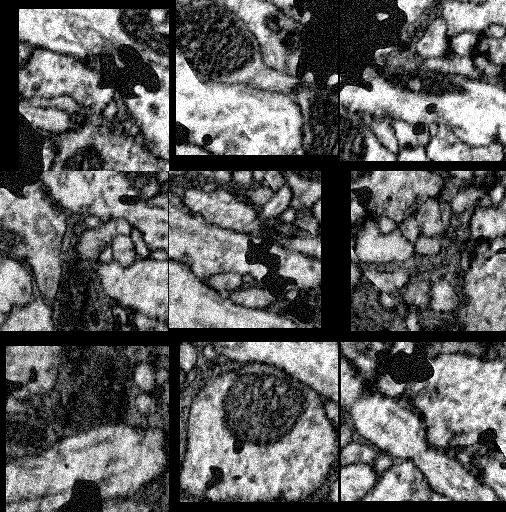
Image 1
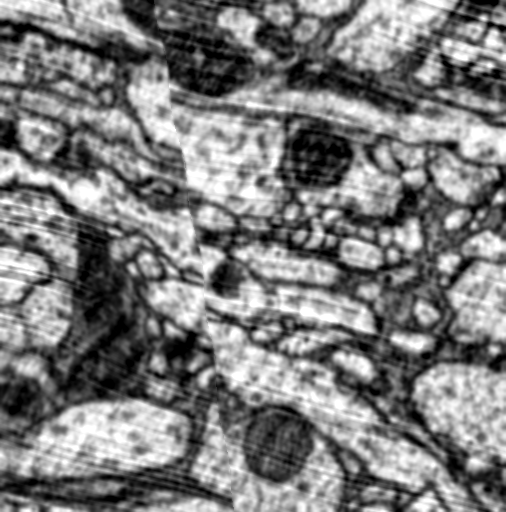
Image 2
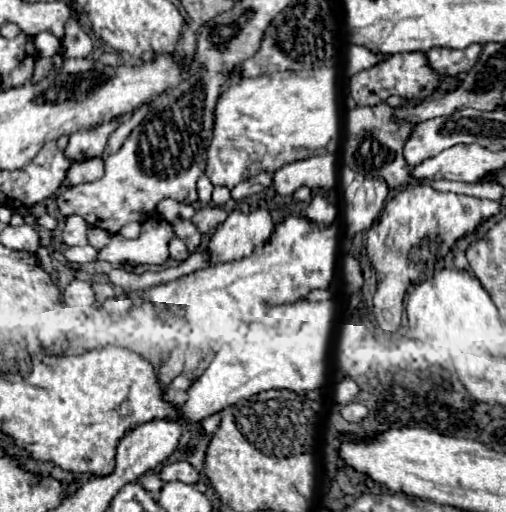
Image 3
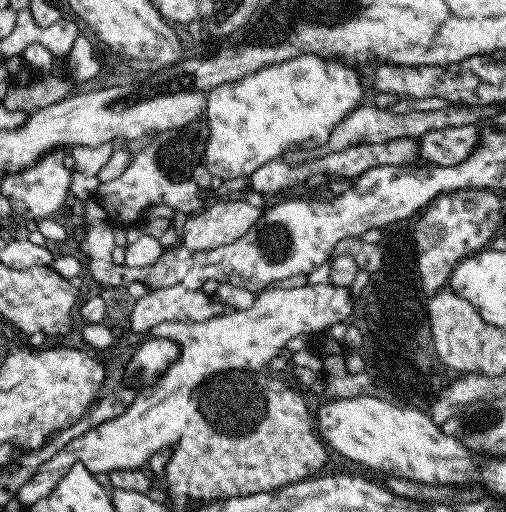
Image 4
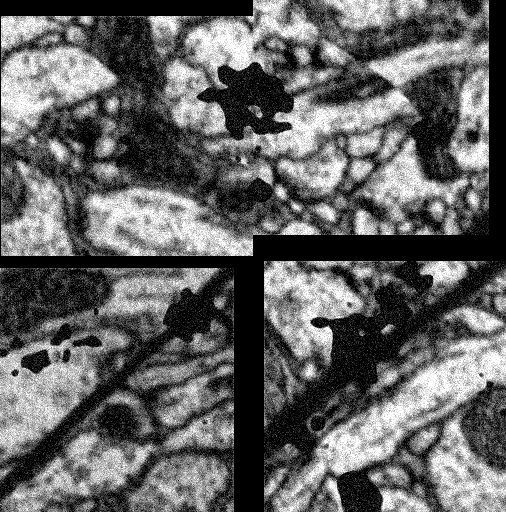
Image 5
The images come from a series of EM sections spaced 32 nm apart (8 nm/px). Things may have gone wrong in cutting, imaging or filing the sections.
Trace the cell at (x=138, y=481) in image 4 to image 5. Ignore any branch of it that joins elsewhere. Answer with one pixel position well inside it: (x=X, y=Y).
(x=387, y=475)

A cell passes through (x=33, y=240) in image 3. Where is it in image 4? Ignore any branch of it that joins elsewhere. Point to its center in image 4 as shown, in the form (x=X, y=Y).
(x=23, y=254)

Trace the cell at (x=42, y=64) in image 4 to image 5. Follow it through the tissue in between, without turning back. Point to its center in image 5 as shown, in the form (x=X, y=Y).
(x=274, y=44)

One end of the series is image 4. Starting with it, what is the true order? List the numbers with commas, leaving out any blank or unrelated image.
4, 2, 5, 1, 3

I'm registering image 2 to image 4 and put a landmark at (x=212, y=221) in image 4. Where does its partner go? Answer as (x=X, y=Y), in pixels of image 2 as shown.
(x=285, y=257)

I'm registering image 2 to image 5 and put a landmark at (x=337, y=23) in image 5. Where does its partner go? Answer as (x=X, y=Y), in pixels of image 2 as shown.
(x=394, y=65)

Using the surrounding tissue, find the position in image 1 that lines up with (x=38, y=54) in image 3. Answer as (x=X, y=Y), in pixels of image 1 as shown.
(x=468, y=52)

